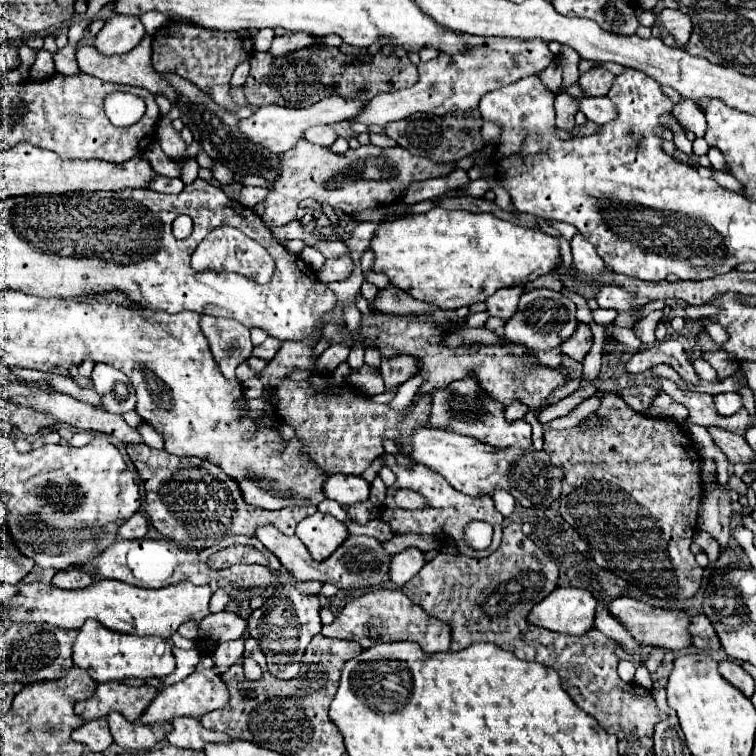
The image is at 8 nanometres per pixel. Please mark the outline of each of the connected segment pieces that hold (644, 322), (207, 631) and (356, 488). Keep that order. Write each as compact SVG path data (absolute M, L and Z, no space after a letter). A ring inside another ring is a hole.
M652 311L652 313L648 313L644 319L640 319L640 321L634 325L636 337L638 337L642 343L646 343L646 345L654 343L654 341L656 341L654 329L656 329L656 325L662 321L662 317L664 317L662 311Z
M220 611L204 617L204 621L200 621L198 627L200 627L200 637L214 639L220 643L220 641L240 639L248 627L248 621L242 619L238 613Z
M332 475L328 477L324 485L324 493L328 499L334 499L342 505L352 505L366 501L370 495L370 483L362 477L344 477L344 475Z

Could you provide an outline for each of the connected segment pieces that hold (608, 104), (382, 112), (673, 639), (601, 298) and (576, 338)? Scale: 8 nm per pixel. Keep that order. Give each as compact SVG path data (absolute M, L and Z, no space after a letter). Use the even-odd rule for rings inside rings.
M584 97L584 99L578 99L578 103L580 103L580 111L590 121L600 125L612 121L618 115L616 105L608 97Z
M464 35L464 45L466 49L460 51L460 53L454 53L454 55L448 55L448 53L440 53L436 59L428 61L428 63L420 63L418 65L418 83L408 87L408 89L398 89L396 93L378 93L374 99L370 99L364 107L364 111L360 113L358 119L352 119L352 121L358 121L358 123L364 123L364 125L380 125L384 127L386 123L392 123L392 121L400 121L400 119L406 119L410 117L412 113L430 113L430 115L444 115L448 111L454 111L454 109L474 109L478 107L480 103L480 97L498 89L498 87L504 87L504 85L510 85L522 77L530 77L530 75L540 75L552 61L554 61L554 53L550 53L548 49L548 43L546 41L512 41L512 39L498 39L498 37L472 37L472 35Z
M618 597L606 605L606 611L618 619L624 629L640 643L642 647L662 647L666 651L680 651L684 647L690 647L690 637L688 637L688 625L690 617L684 611L668 611L668 609L656 609L650 607L638 599L630 597Z
M598 285L598 293L596 293L596 301L600 307L606 309L616 309L618 313L632 313L630 303L634 301L634 295L616 287L616 285Z
M580 323L576 333L568 341L564 341L564 345L560 349L562 349L564 355L568 355L574 361L582 363L584 357L588 355L588 351L592 349L592 331L590 331L590 325Z

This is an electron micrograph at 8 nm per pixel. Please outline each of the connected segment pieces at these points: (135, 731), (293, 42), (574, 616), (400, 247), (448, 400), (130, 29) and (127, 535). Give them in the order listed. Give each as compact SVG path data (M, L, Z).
M110 713L108 725L114 737L114 743L124 749L136 749L146 751L152 749L156 743L160 743L168 731L172 729L170 723L156 723L156 725L144 725L144 723L130 723L120 713Z
M286 33L282 37L274 37L274 43L270 47L270 53L274 57L280 57L280 55L286 55L290 51L296 51L296 49L302 49L302 47L308 47L316 41L314 35L310 33Z
M556 587L528 613L528 623L562 633L584 635L594 627L596 599L586 589Z
M434 207L422 215L402 215L380 223L368 249L374 253L372 271L384 273L398 289L444 311L456 311L462 305L486 301L498 289L534 281L548 275L560 263L560 243L556 237L544 231L512 225L510 221L502 221L492 213L448 211L442 207Z
M470 377L462 381L454 381L448 389L440 389L432 395L432 415L430 421L434 427L452 429L456 433L464 433L470 437L476 437L482 443L488 443L492 447L504 449L504 447L520 447L528 449L532 445L532 427L526 421L508 423L504 419L504 407L498 401L492 401L486 397L486 393L480 389L480 385Z
M114 15L104 23L100 33L94 39L94 47L102 55L122 55L134 49L144 37L144 25L138 17L128 15Z
M136 513L134 517L130 517L120 529L118 529L118 537L132 541L132 539L144 539L148 535L148 521L142 513Z

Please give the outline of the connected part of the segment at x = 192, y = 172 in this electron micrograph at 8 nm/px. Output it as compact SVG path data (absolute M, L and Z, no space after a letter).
M188 159L188 161L182 163L180 167L182 167L182 177L180 177L180 179L184 181L184 185L190 185L192 181L198 179L198 169L200 169L200 167L198 167L198 163L196 163L194 159Z

